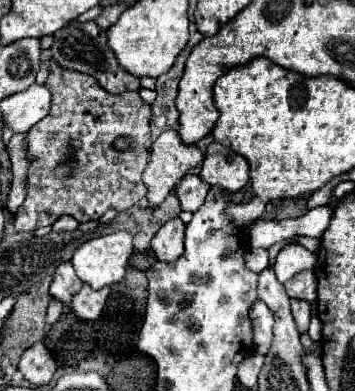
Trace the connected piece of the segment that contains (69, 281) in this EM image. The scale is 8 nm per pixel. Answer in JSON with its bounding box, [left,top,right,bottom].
[49,261,83,309]

